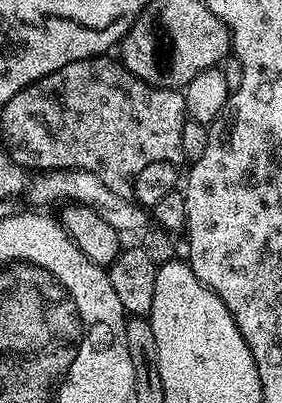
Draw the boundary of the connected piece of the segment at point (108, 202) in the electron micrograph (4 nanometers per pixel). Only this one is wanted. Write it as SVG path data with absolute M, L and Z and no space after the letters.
M44 170L36 173L28 181L25 189L25 197L32 202L35 208L58 207L60 204L74 204L84 206L97 212L97 216L102 216L112 228L117 228L124 235L142 232L148 229L149 214L144 207L131 198L121 196L113 192L113 188L105 188L104 182L98 176L93 176L93 172L84 170Z

